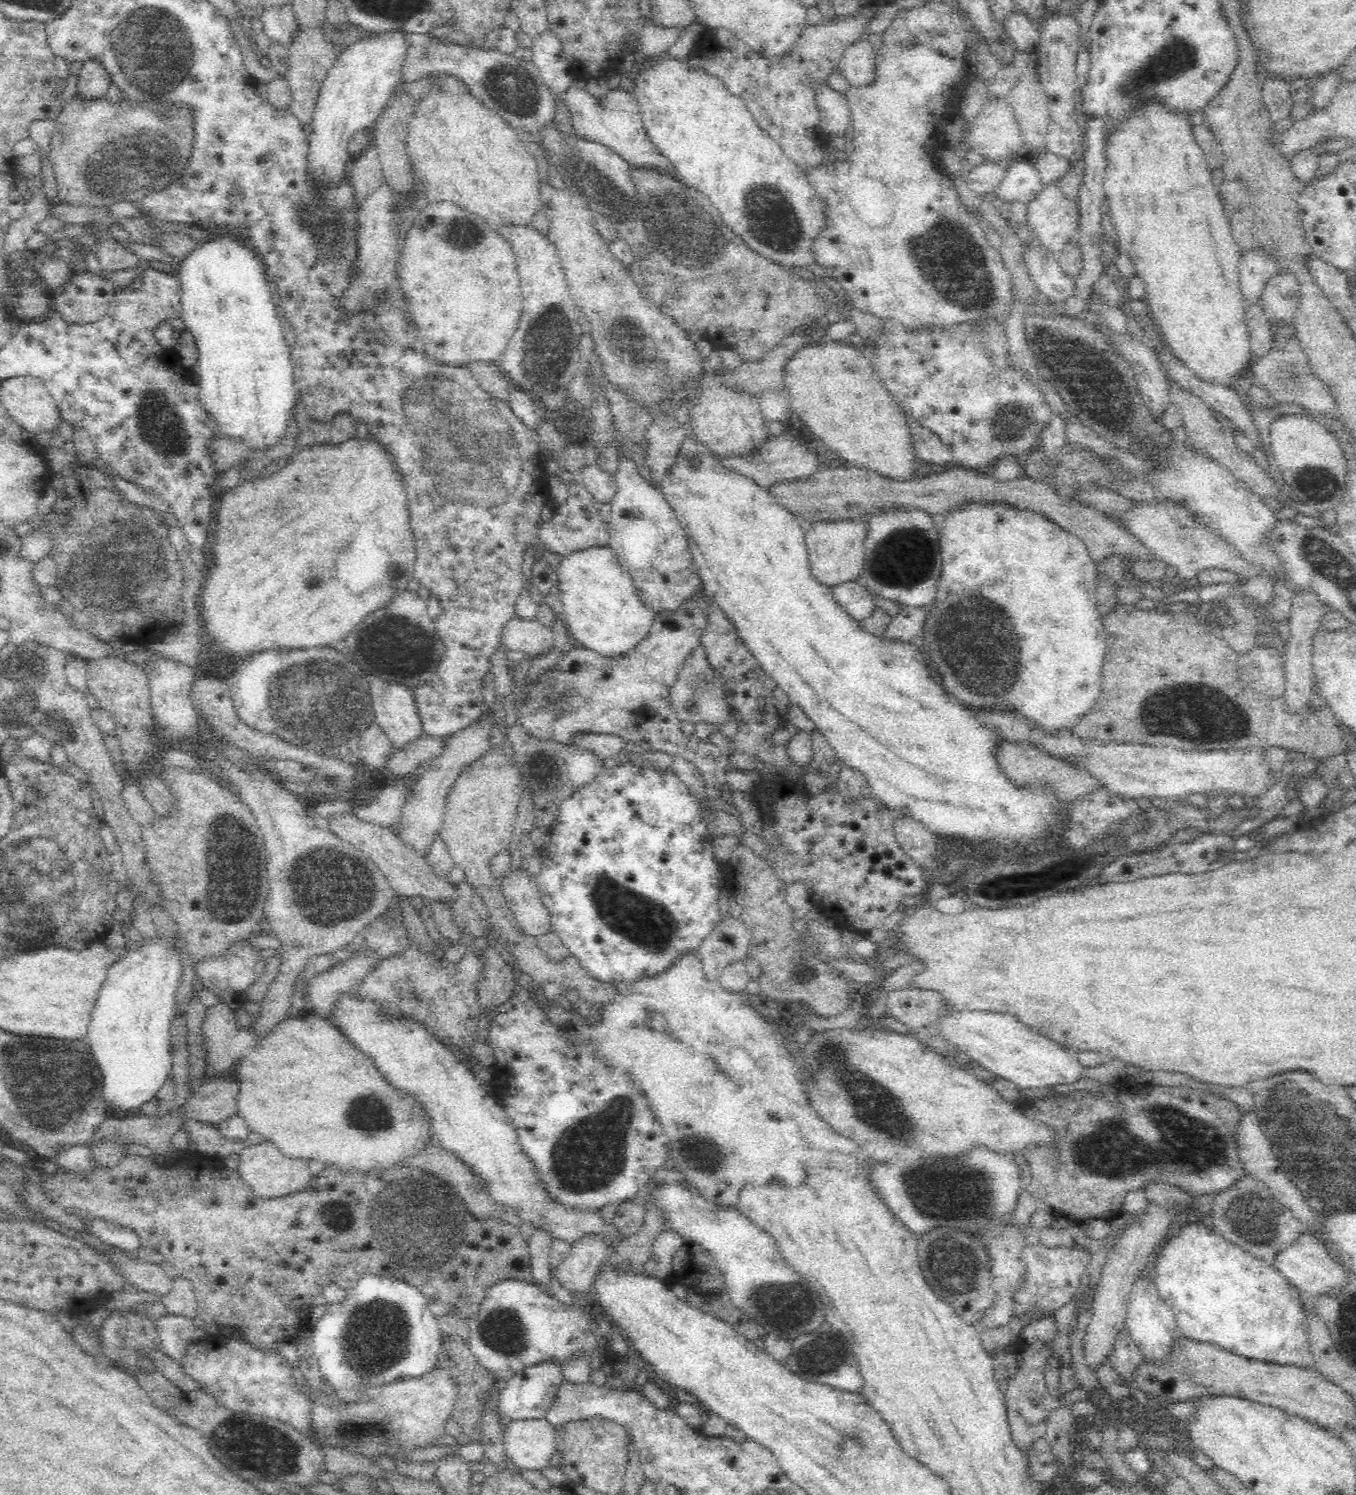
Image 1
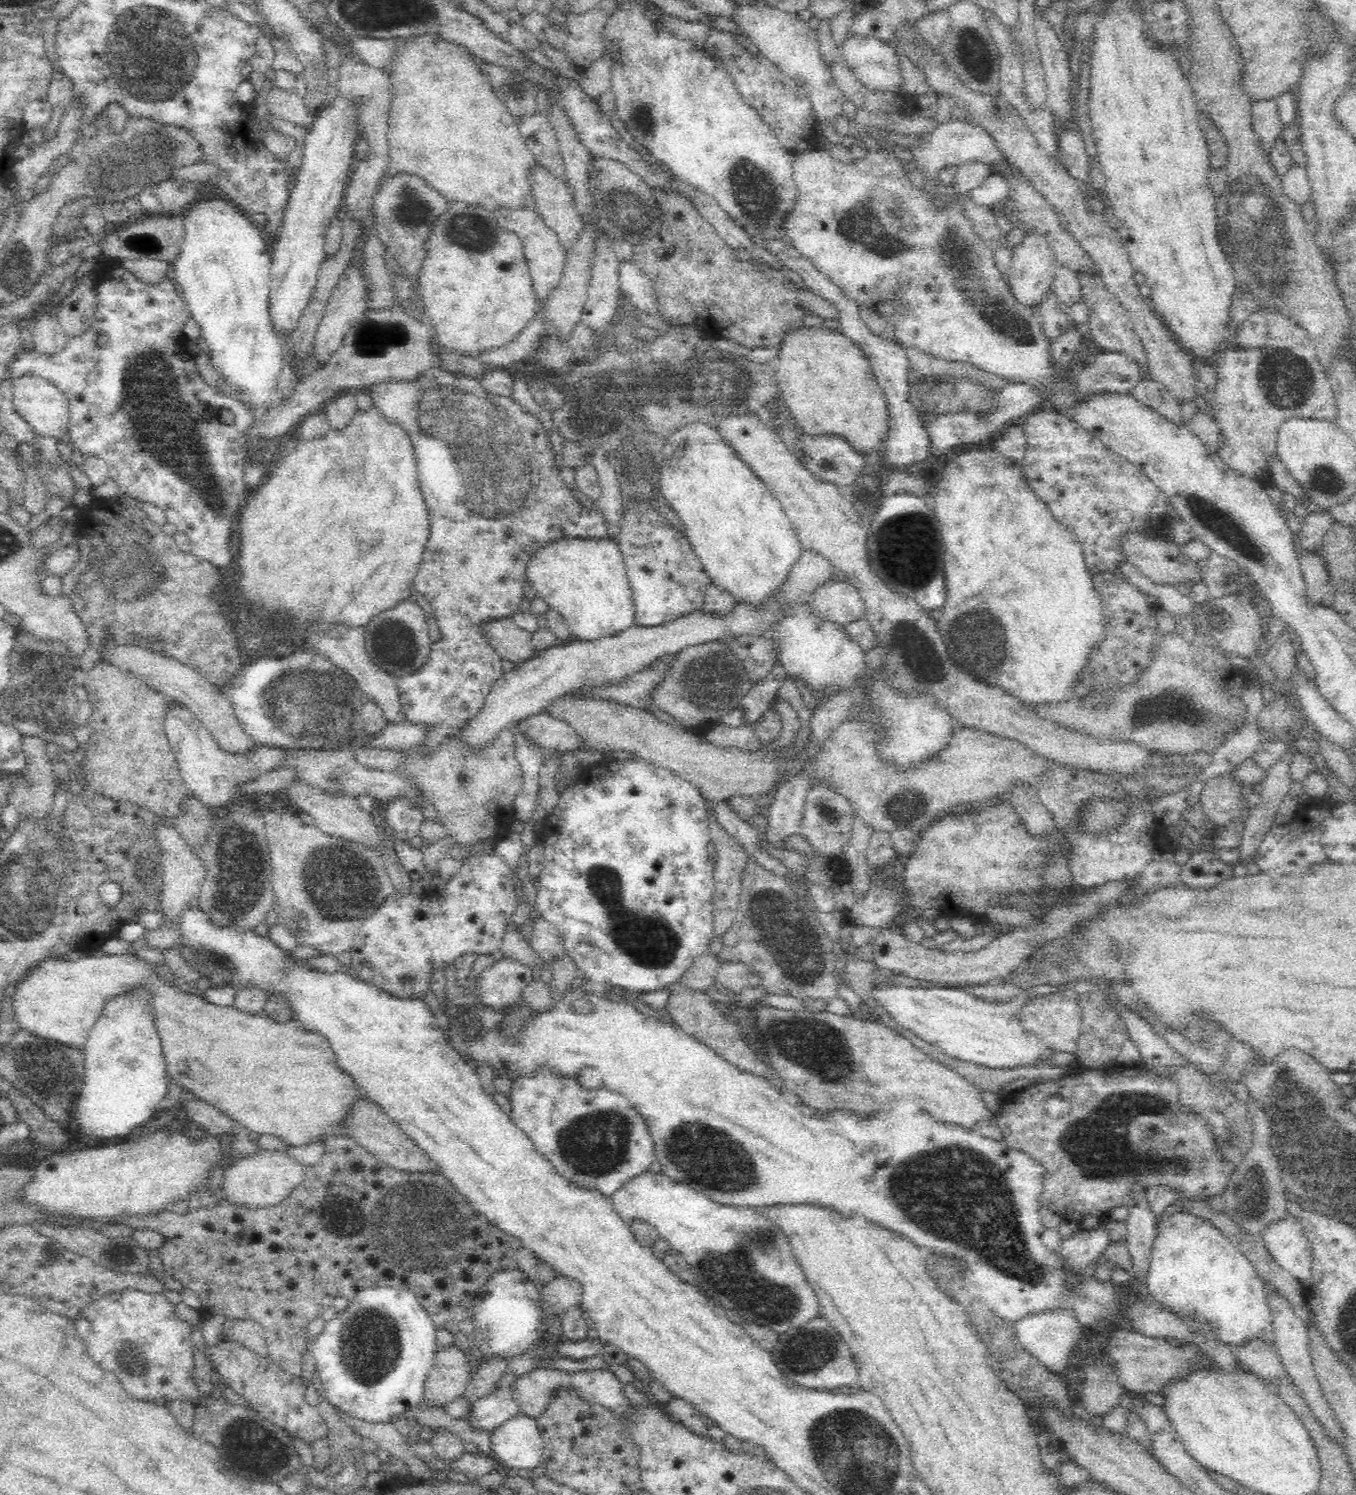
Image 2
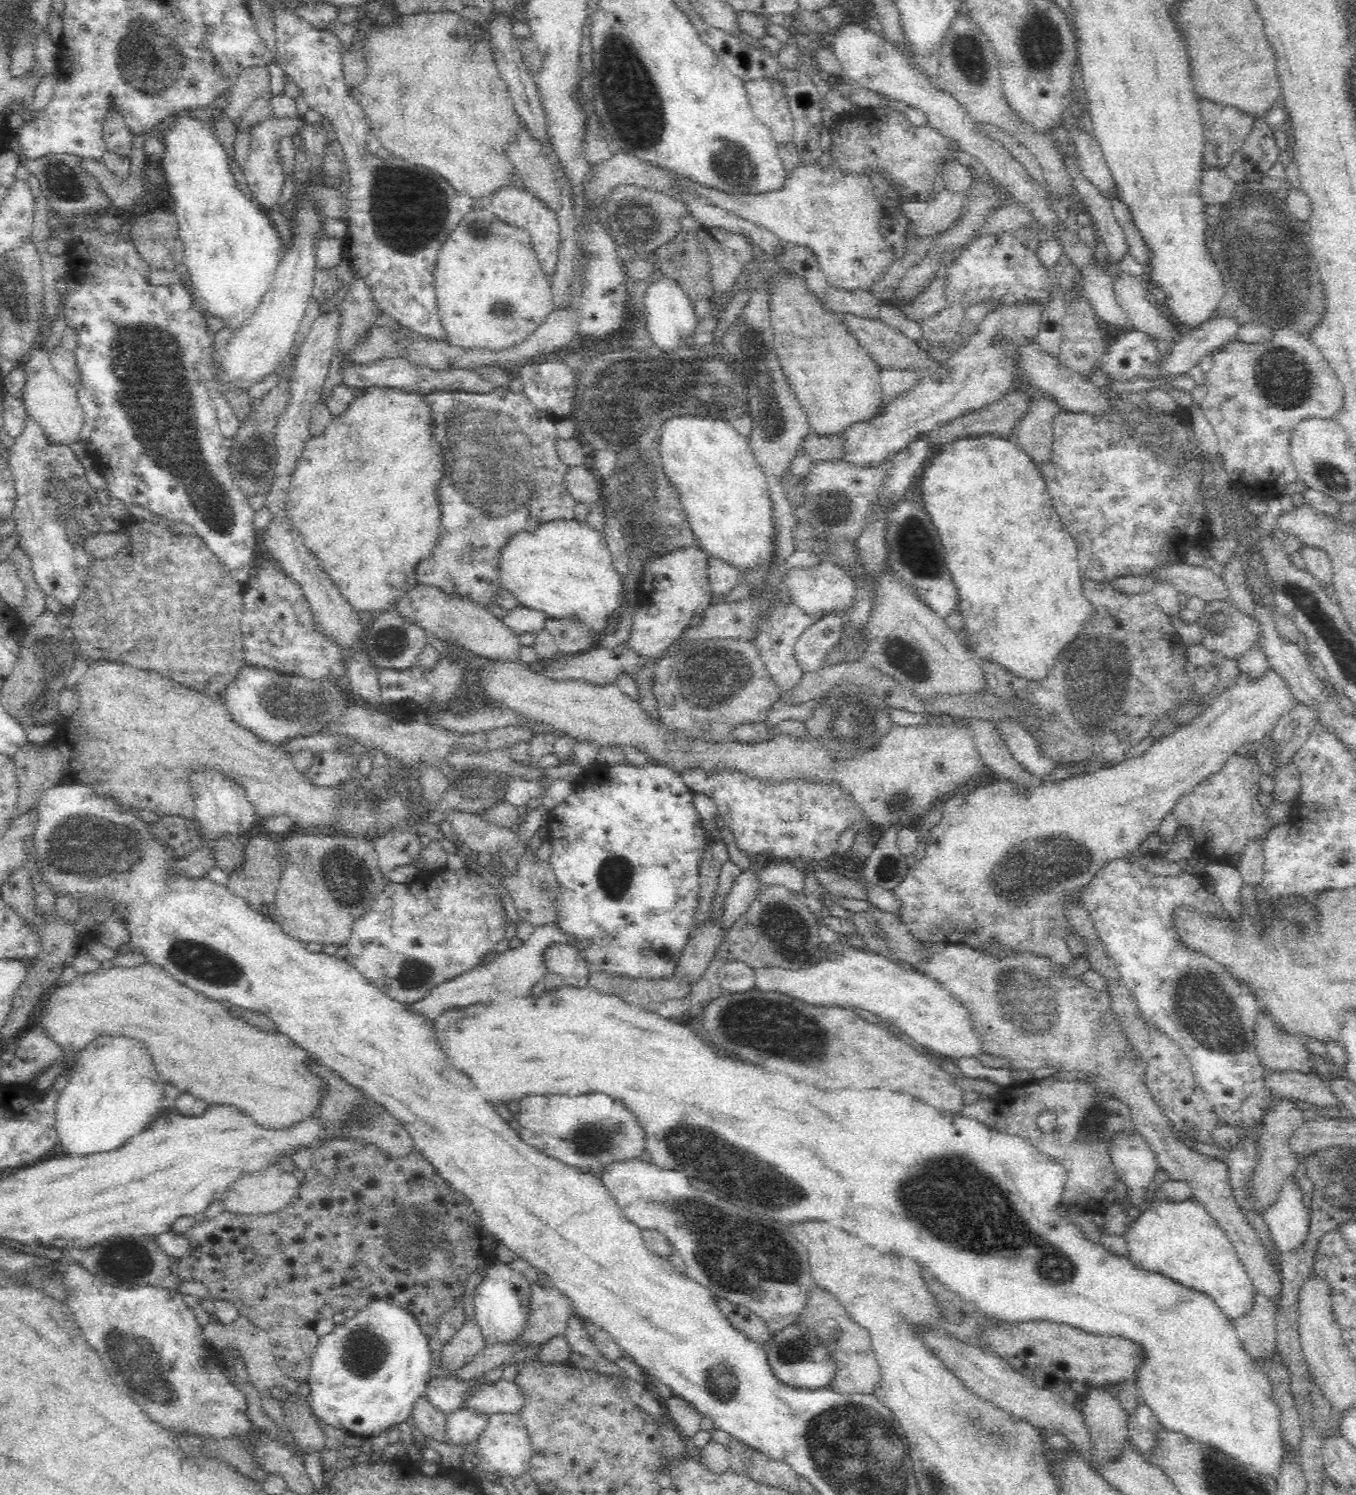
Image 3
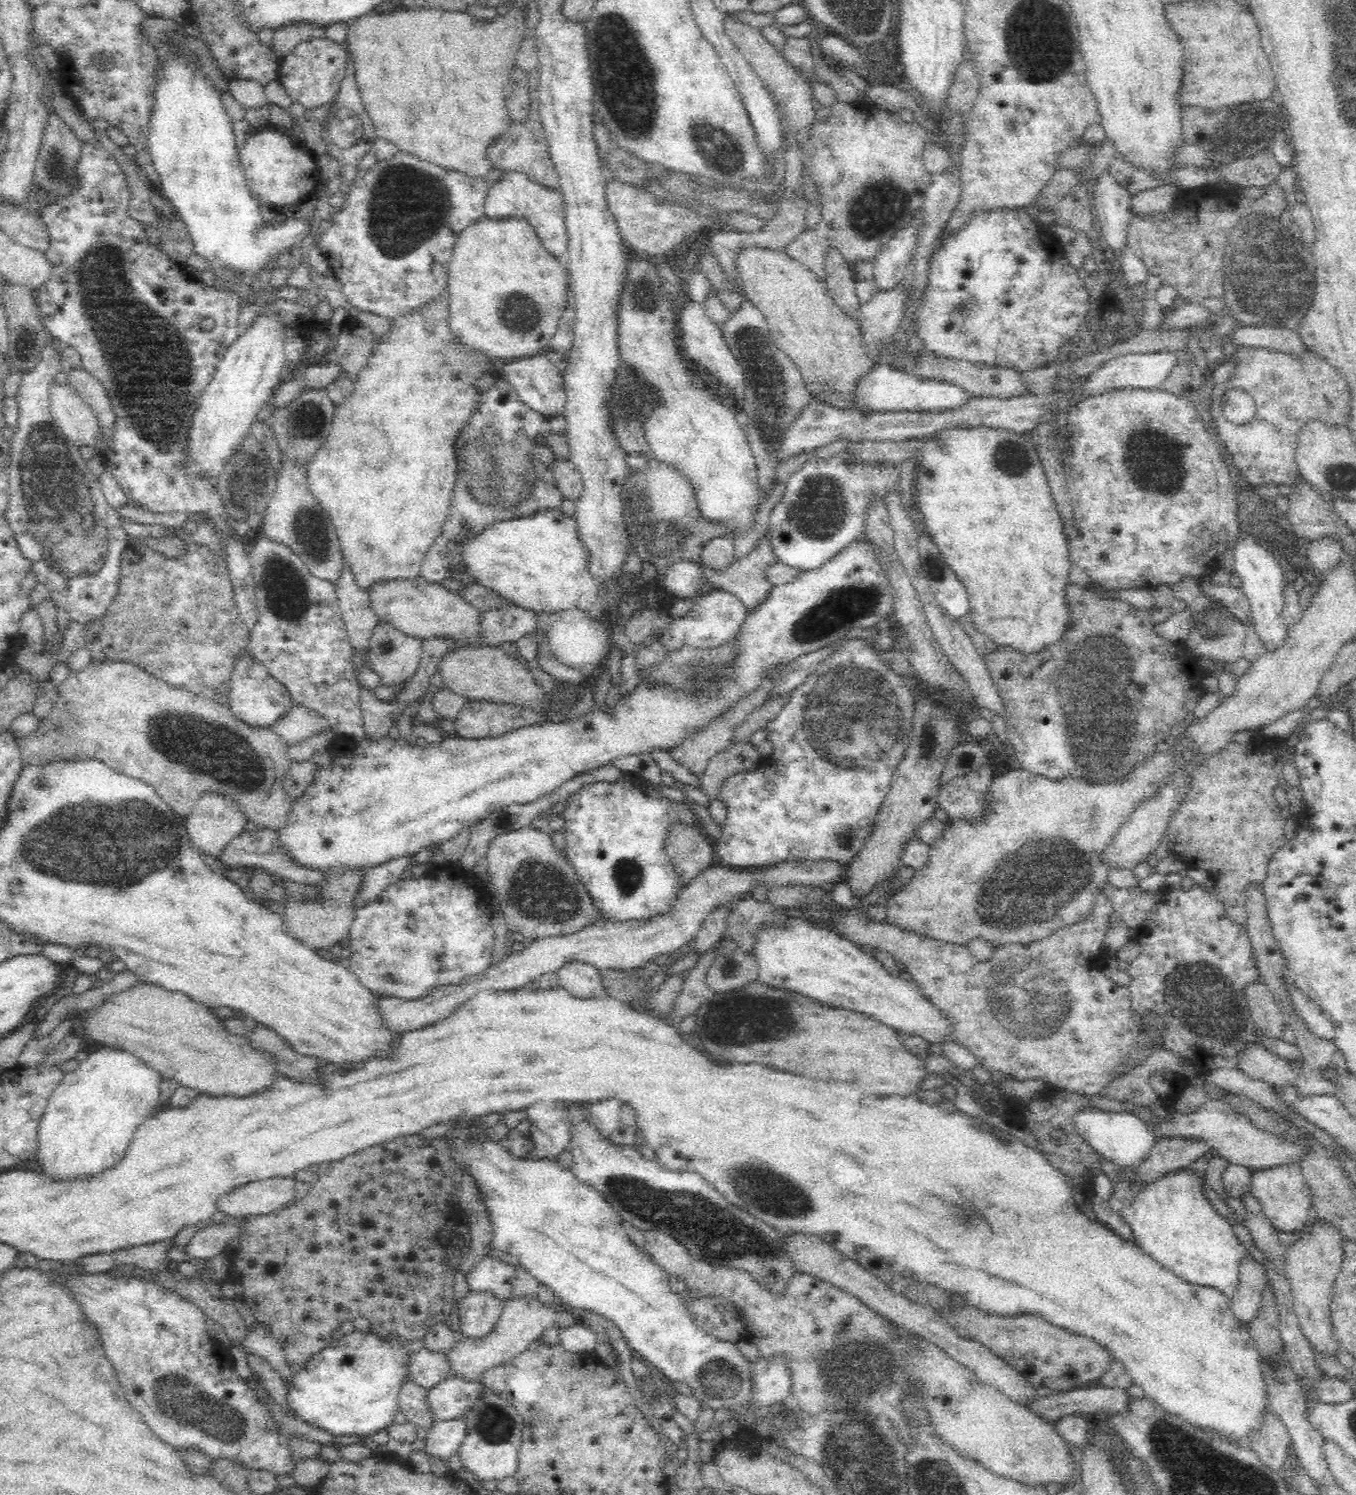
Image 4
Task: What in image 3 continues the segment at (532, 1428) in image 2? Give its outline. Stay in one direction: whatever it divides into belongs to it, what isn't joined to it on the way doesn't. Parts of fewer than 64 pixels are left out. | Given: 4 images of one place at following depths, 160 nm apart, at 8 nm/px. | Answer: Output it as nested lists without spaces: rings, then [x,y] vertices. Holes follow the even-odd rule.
[[[492,1413],[486,1430],[477,1437],[478,1453],[482,1455],[485,1467],[503,1476],[514,1478],[528,1471],[534,1454],[534,1443],[520,1415],[509,1413]]]

